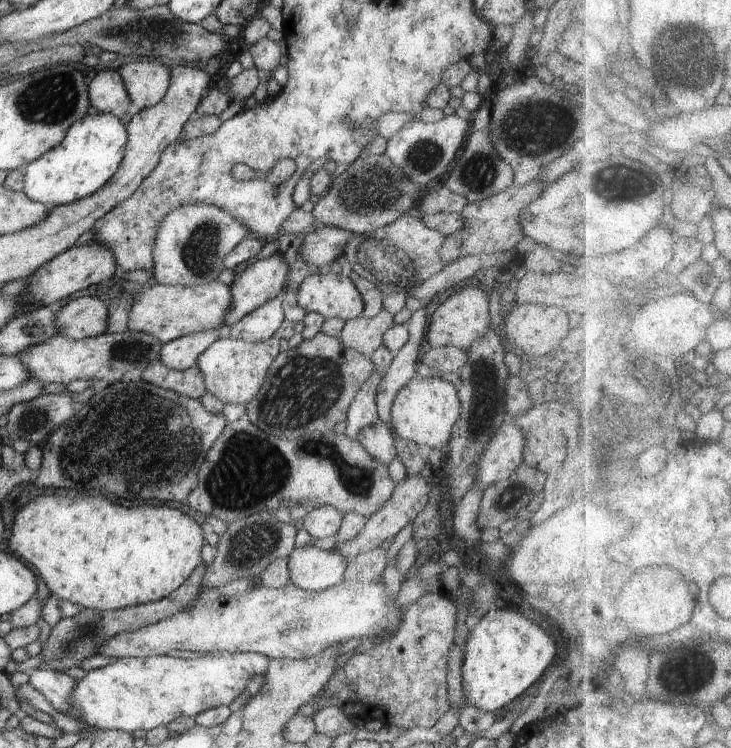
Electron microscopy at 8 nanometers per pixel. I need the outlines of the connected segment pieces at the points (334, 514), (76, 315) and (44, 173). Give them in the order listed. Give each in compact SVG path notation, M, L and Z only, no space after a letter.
M320 505L308 510L303 518L303 528L312 538L330 538L338 532L343 515L343 512L332 505Z
M82 296L70 299L57 311L55 329L58 335L75 341L95 337L105 332L108 317L108 307L103 300Z
M88 110L80 120L69 126L58 146L52 147L23 168L22 191L28 198L50 207L67 205L93 195L119 169L127 142L128 131L121 119L110 113Z

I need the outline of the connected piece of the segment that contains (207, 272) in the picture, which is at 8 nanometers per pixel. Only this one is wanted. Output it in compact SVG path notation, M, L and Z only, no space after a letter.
M206 203L182 205L170 211L158 225L153 244L153 275L163 285L194 286L203 285L217 280L217 276L226 269L223 258L238 246L246 237L252 236L251 230L226 209Z

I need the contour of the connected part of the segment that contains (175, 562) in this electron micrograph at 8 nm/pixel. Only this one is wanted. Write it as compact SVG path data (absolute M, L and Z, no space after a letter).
M69 493L66 496L60 495L42 495L30 500L26 506L18 510L14 524L12 526L12 535L9 540L9 548L18 554L24 562L28 562L32 568L38 570L38 574L42 576L47 584L50 592L56 598L61 600L70 600L74 604L83 606L84 609L98 609L103 611L115 611L125 609L142 603L156 602L166 598L172 594L193 572L194 569L202 562L201 550L206 543L204 539L204 527L198 525L192 517L176 508L170 508L166 505L152 506L143 505L135 508L122 508L112 504L106 498L98 498L98 496L84 496L84 494Z

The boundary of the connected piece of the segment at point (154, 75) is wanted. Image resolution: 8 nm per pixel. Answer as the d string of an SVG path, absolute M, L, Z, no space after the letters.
M132 60L119 68L132 106L139 110L158 104L165 97L170 84L170 71L162 61Z

